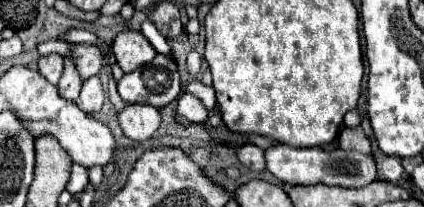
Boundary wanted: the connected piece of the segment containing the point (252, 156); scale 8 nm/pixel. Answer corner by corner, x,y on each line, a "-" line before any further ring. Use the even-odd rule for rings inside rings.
244,144
242,148
238,148
236,152
238,160
252,170
264,170
264,150
254,146
254,144

